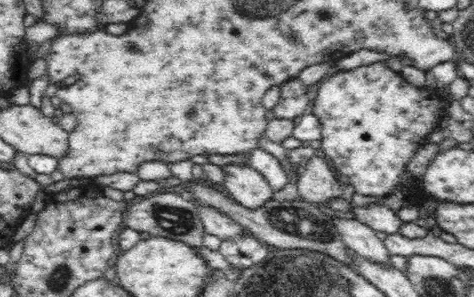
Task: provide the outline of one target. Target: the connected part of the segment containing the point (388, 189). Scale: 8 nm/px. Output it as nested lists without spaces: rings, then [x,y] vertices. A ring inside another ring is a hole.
[[[378,61],[347,71],[329,73],[312,89],[311,99],[312,112],[321,124],[319,153],[331,163],[337,174],[348,176],[348,182],[354,186],[356,193],[386,197],[398,186],[403,186],[407,190],[409,204],[412,206],[418,207],[418,204],[428,200],[427,195],[430,194],[416,191],[414,182],[418,182],[418,179],[408,177],[406,166],[414,158],[418,148],[426,144],[428,136],[436,130],[434,126],[436,118],[448,112],[446,108],[449,102],[443,100],[436,93],[436,89],[412,86],[400,72],[390,69],[386,61]]]

